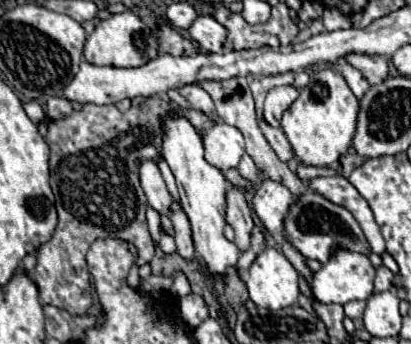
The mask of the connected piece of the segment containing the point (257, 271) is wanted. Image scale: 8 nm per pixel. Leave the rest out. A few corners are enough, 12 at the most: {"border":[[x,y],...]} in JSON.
{"border":[[266,247],[250,265],[246,285],[258,307],[298,301],[292,263]]}

